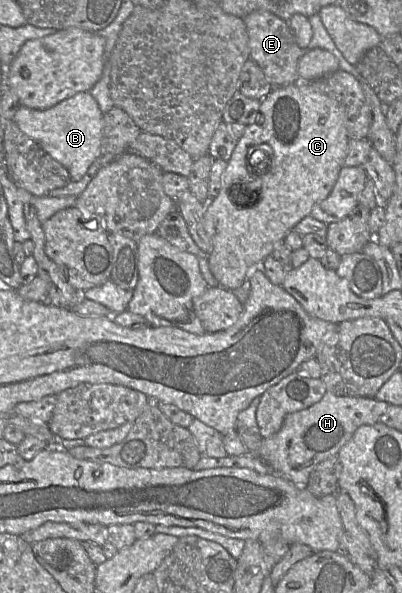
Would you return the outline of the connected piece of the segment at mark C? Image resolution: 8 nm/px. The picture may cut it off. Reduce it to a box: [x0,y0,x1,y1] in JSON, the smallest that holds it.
[204,82,349,291]

